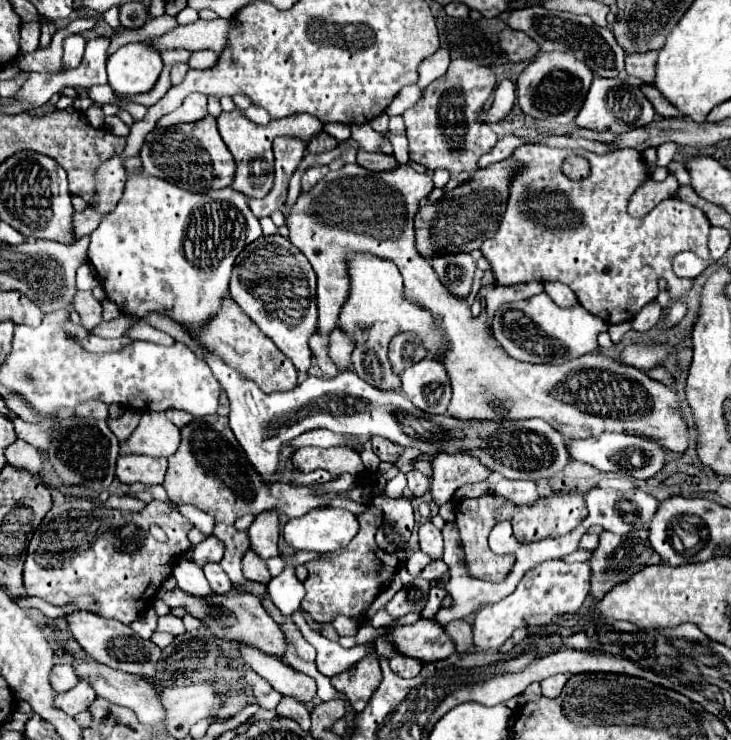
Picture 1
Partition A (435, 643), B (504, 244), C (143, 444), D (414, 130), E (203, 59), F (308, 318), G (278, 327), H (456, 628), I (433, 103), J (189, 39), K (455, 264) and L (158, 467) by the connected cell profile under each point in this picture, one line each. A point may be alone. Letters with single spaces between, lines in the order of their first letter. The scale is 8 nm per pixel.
A
B
C
D I
E
F G
H
J
K
L

